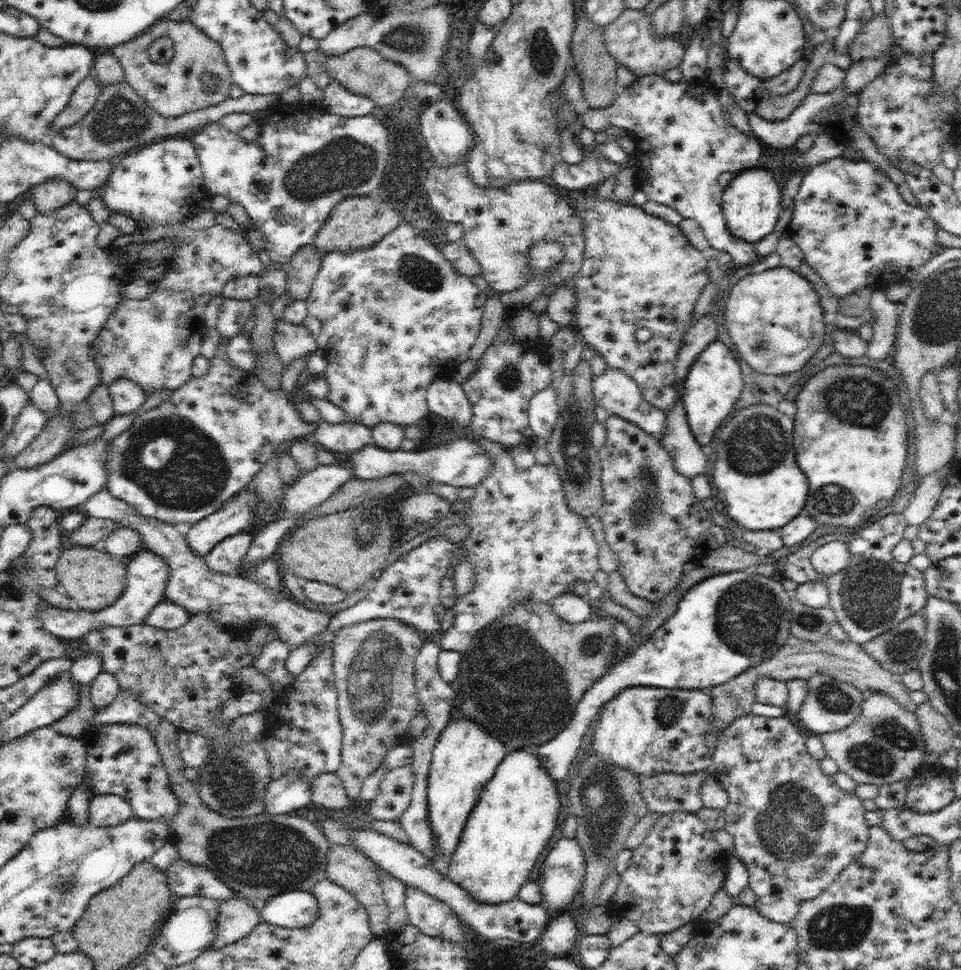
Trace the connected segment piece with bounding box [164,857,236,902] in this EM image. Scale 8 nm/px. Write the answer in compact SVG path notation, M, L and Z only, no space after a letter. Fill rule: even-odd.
M182 857L172 862L164 872L168 878L168 889L179 897L198 895L222 902L236 896L236 892L206 867L188 863Z

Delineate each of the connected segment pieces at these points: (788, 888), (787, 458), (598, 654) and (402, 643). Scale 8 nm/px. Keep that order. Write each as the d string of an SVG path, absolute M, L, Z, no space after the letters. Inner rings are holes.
M750 712L718 734L713 755L711 773L729 796L724 829L733 836L736 856L748 869L756 908L764 918L780 924L792 921L802 901L820 897L844 867L862 857L870 837L863 800L840 790L833 776L824 774L820 761L808 753L806 742L807 736L788 717L769 718Z
M756 404L740 410L721 429L712 474L713 498L726 516L736 524L756 530L764 528L780 530L804 508L808 494L808 478L796 464L796 452L792 446L794 438L792 422L794 420L790 416L782 414L774 406ZM772 420L776 422L776 428L770 428ZM764 434L770 434L770 440L766 440Z
M536 599L516 603L511 608L511 614L504 614L480 630L476 635L478 638L474 637L467 647L466 656L462 656L462 668L457 677L462 702L460 706L456 704L455 716L466 716L484 726L484 730L504 744L507 753L516 749L535 749L537 745L554 738L572 719L584 693L616 661L619 650L613 626L616 622L620 622L620 619L603 615L596 620L588 619L572 625L558 617L551 603Z
M376 618L337 630L331 648L343 740L341 765L335 773L352 800L359 801L364 780L381 766L395 747L413 741L406 734L412 718L419 713L415 660L423 643L416 629L396 619Z

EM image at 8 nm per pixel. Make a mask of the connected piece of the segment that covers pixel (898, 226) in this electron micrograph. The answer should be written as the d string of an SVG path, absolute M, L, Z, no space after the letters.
M838 156L818 166L812 166L802 177L798 194L796 194L792 202L794 203L794 212L787 233L802 249L804 261L824 280L831 296L838 296L838 298L842 299L844 296L850 294L850 292L856 292L858 289L866 288L866 286L870 286L876 291L889 289L894 283L906 282L914 286L918 283L917 277L919 276L919 271L928 265L928 260L932 260L940 252L938 235L936 235L936 223L934 223L935 220L924 209L911 206L908 202L905 202L904 198L899 194L896 183L889 178L884 170L880 169L871 161L857 162L848 160L844 156Z

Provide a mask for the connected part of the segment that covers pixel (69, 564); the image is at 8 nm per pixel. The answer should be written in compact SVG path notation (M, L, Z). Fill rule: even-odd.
M74 545L65 549L55 566L60 589L73 601L73 606L89 612L101 612L120 598L127 584L127 562L117 561L106 550Z

